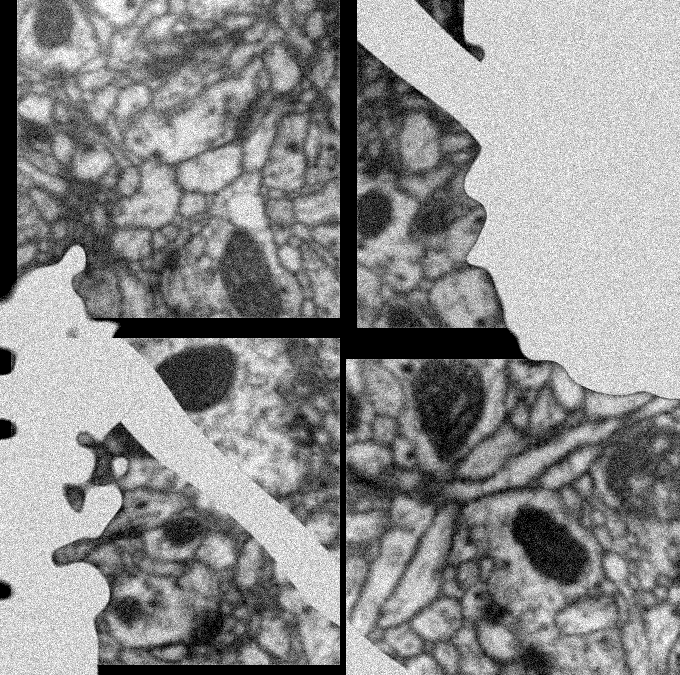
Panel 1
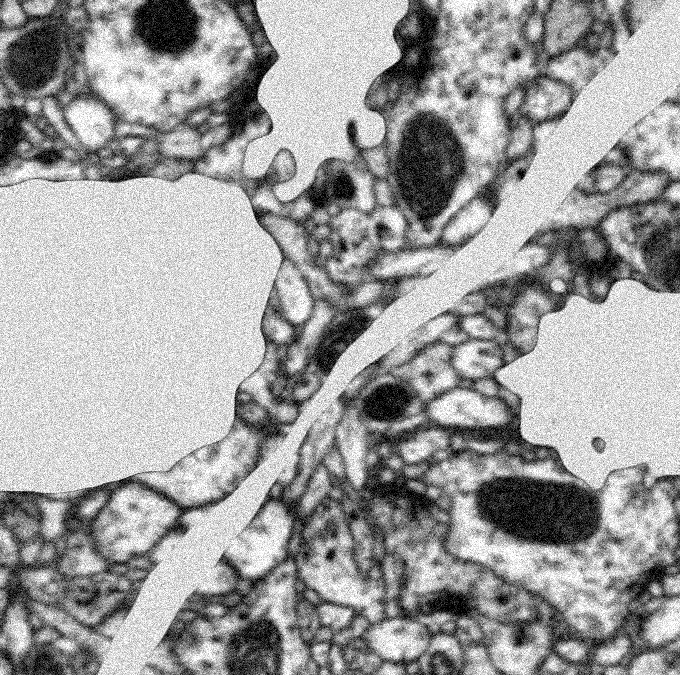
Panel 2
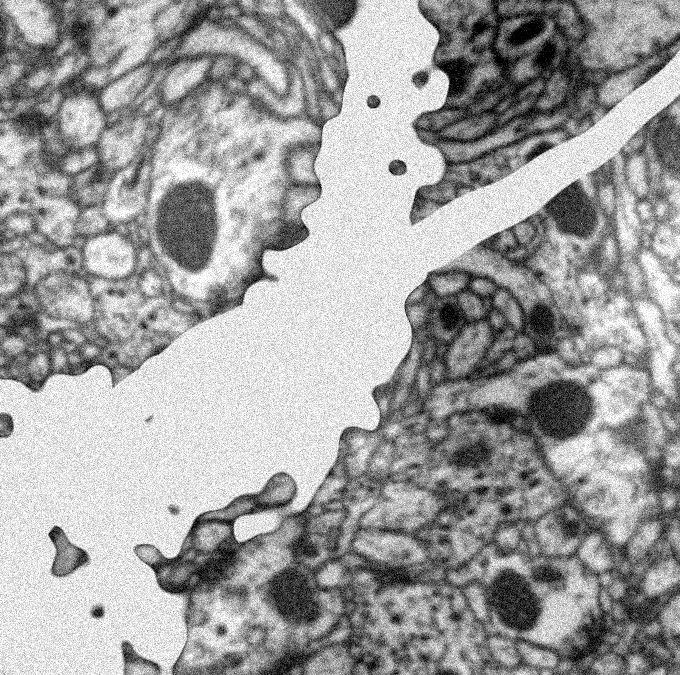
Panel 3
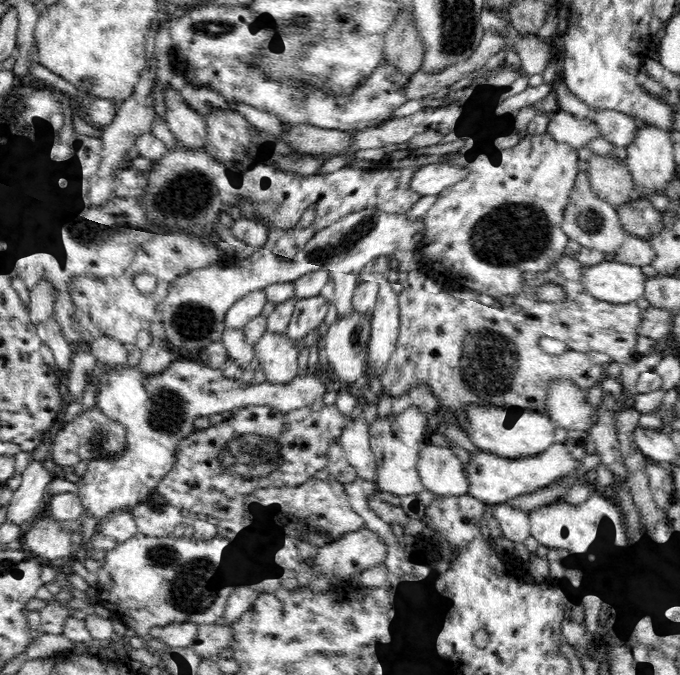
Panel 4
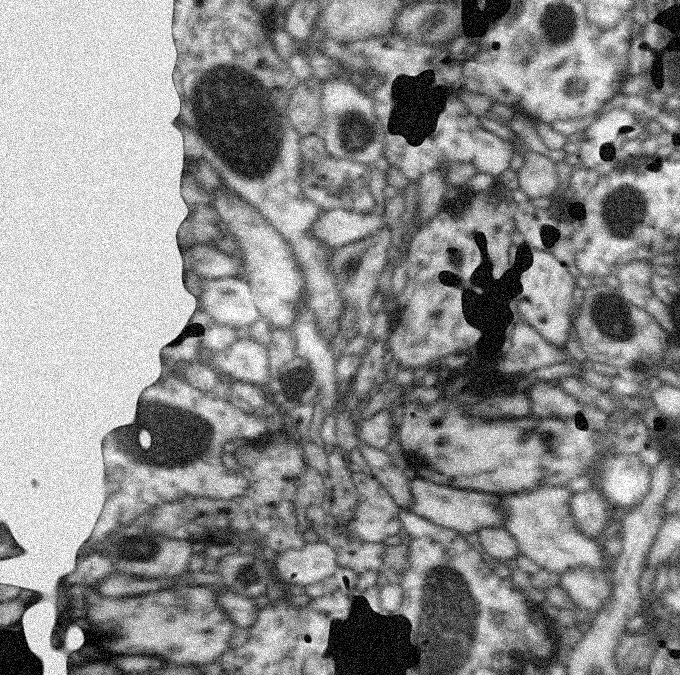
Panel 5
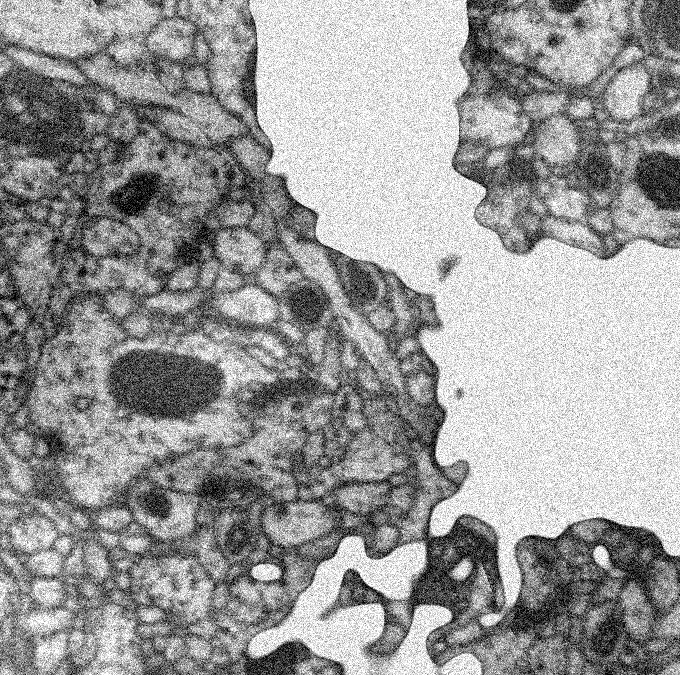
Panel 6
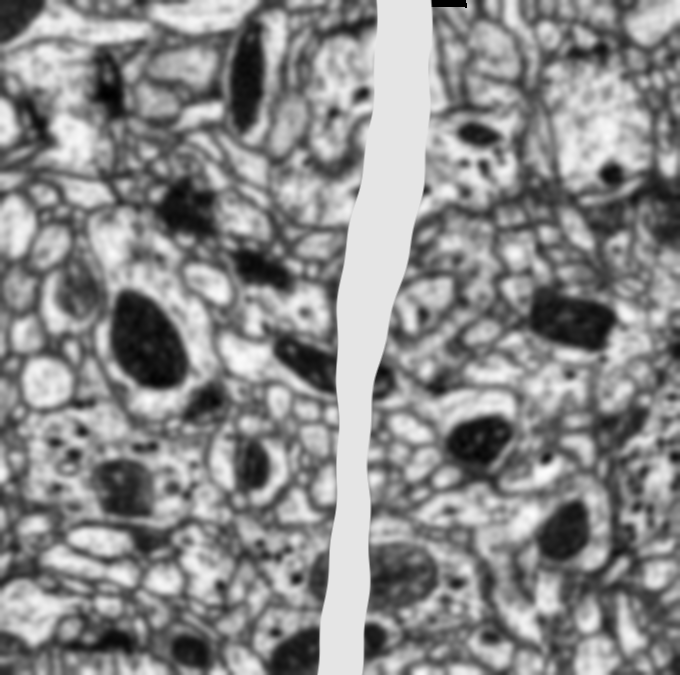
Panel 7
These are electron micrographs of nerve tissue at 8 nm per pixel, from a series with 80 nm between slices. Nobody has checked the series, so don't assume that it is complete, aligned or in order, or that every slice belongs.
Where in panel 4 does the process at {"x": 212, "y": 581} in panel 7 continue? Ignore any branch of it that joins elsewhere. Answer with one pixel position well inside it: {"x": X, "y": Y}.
{"x": 394, "y": 444}

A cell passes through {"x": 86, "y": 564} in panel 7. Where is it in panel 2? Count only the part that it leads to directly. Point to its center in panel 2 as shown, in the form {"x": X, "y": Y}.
{"x": 256, "y": 549}

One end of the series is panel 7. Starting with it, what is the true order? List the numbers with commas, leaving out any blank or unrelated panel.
7, 4, 3, 1, 5, 6, 2

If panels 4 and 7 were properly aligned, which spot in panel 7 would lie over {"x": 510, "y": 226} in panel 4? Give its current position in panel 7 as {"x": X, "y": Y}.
{"x": 147, "y": 328}

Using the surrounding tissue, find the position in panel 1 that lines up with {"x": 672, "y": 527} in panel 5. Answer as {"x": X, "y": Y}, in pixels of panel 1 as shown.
{"x": 61, "y": 188}

